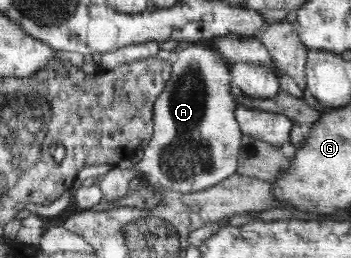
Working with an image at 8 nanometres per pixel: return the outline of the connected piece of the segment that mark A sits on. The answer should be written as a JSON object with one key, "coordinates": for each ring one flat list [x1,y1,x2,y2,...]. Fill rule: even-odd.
{"coordinates":[[209,40,178,49,171,64,171,77,153,105,154,133,149,144,142,147,143,157,135,169,168,190,194,193,237,173,243,133,234,115,238,105,231,94,234,79,230,64,209,45]]}

